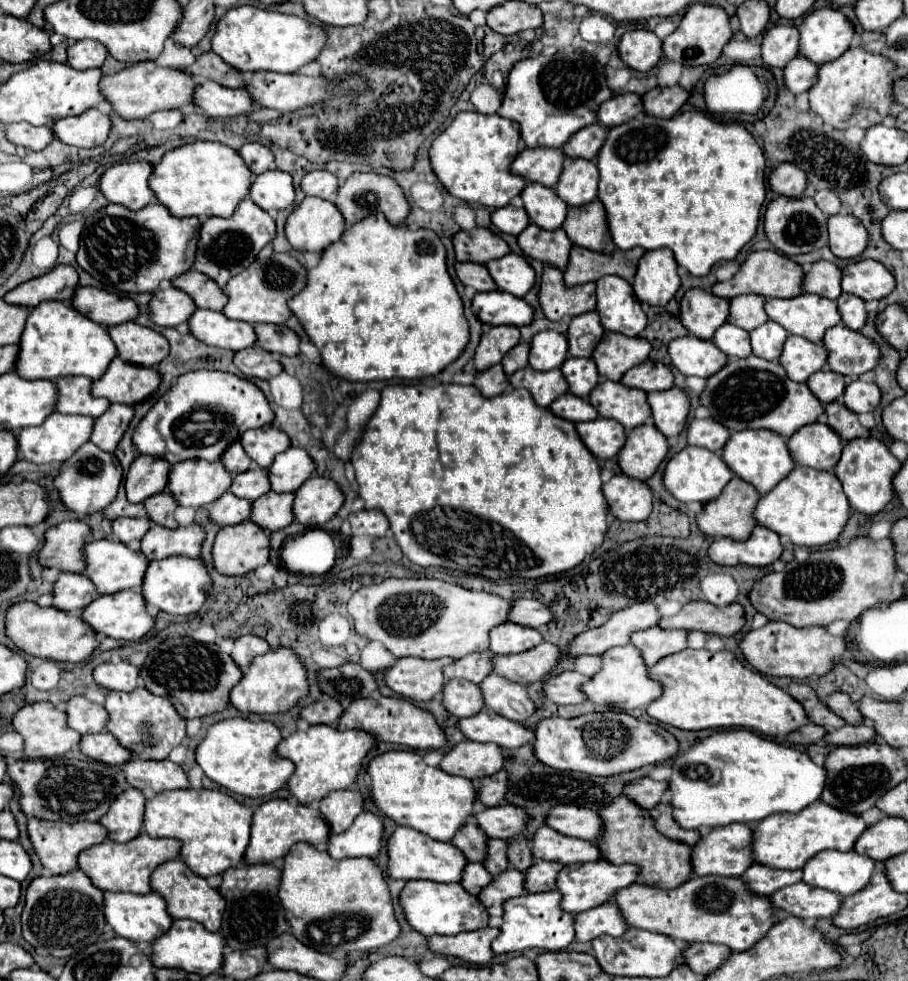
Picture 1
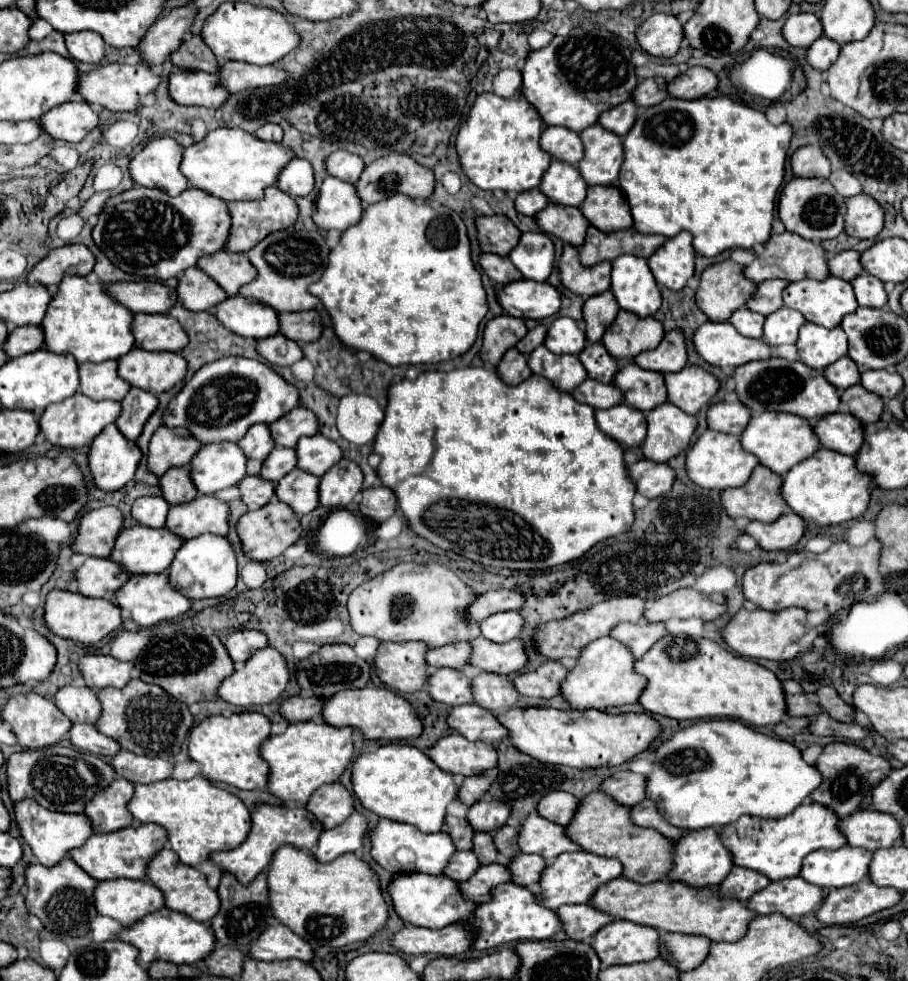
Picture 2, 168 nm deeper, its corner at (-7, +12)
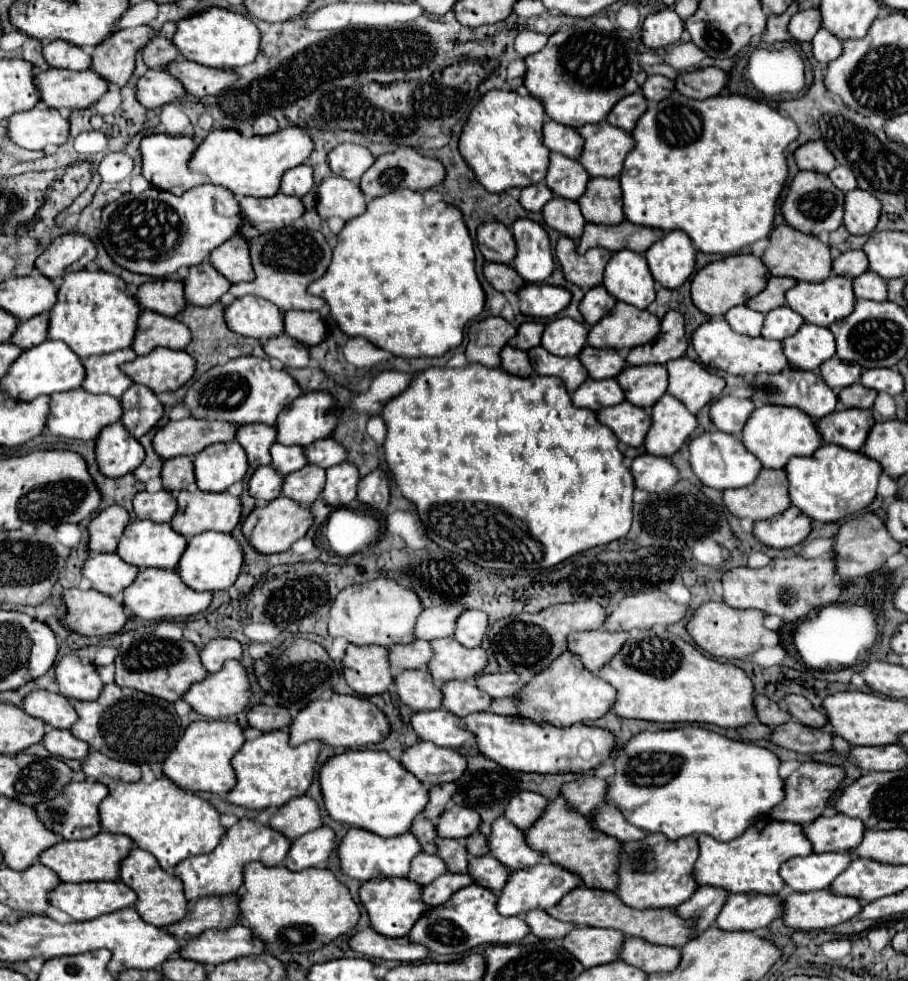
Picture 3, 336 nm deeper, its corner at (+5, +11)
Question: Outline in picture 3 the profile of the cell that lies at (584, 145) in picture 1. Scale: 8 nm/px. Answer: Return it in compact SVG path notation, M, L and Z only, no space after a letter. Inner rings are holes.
M634 92L632 96L626 96L624 100L620 100L620 104L616 104L616 108L608 114L608 122L626 132L632 132L640 116L646 112L646 108L648 100L644 98L644 94Z

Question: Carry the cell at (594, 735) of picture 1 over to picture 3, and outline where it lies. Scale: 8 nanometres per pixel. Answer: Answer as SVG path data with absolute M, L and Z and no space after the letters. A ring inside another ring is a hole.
M476 712L460 718L460 728L476 736L482 756L512 772L588 772L602 764L614 748L614 736L608 730L588 728L584 724L574 724L572 728L540 728L540 724L528 724L528 720L520 720L518 716Z

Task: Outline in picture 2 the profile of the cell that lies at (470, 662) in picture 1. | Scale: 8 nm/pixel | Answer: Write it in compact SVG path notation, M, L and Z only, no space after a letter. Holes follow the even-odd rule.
M450 643L444 647L434 647L426 655L428 665L432 669L440 669L440 667L464 669L466 665L470 665L470 657L472 657L470 643Z

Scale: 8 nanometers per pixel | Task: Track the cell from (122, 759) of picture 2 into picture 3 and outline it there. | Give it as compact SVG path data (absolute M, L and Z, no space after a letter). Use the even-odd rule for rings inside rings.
M90 752L82 762L82 772L86 778L92 778L108 788L114 788L120 780L122 782L138 782L140 768L136 764L112 760L100 752Z

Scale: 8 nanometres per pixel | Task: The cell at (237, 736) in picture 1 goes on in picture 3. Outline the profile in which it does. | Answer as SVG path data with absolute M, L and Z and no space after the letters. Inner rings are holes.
M216 720L192 722L186 728L184 736L174 746L174 750L164 760L162 772L182 790L226 794L232 790L232 784L234 784L230 756L234 756L242 744L244 744L242 728L234 722L216 722Z

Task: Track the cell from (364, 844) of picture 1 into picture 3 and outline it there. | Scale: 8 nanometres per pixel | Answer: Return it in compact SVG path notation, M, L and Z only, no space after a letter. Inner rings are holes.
M316 828L290 844L284 866L292 872L300 872L304 868L312 868L328 860L334 850L334 832L330 828Z

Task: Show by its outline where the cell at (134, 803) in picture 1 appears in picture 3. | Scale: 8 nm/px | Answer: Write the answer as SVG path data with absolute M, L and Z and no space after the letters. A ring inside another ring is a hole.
M90 780L70 782L68 786L64 786L64 790L60 794L56 794L50 800L42 800L40 804L34 804L32 808L38 816L38 820L48 830L58 834L62 840L82 840L82 838L92 838L102 830L100 816L98 816L98 804L106 796L108 796L108 788L104 788L102 784L90 782Z

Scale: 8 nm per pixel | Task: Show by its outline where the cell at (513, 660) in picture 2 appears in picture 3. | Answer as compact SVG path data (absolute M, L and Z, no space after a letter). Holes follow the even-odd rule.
M452 638L432 640L432 658L428 672L434 680L468 680L480 674L486 666L486 652L482 648L464 648Z

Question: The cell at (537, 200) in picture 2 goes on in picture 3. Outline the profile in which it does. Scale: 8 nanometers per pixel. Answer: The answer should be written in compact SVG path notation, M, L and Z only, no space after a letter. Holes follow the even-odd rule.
M540 182L540 184L532 184L532 186L526 186L524 190L522 190L522 196L520 196L520 204L524 206L524 210L528 210L528 212L540 212L542 210L542 206L548 202L548 200L552 200L554 198L554 194L552 194L552 190L544 184L544 182Z

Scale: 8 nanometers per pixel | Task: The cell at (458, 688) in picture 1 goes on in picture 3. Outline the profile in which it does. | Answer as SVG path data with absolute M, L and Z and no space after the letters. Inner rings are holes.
M404 670L394 678L396 694L402 704L412 710L436 710L440 708L440 684L428 676L428 670Z

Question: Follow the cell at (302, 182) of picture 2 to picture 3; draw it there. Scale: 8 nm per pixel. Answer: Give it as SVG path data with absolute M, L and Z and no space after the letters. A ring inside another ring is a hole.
M302 164L302 166L296 166L284 174L284 180L280 184L280 192L288 194L288 196L302 198L312 190L312 186L314 186L312 168L308 164ZM292 192L296 192L296 194L292 194Z

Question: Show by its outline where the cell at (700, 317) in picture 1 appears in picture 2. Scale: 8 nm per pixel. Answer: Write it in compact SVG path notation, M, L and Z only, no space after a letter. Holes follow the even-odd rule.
M722 261L710 265L702 273L696 291L696 305L710 321L728 321L738 307L746 305L754 287L756 283L744 279L742 265Z

